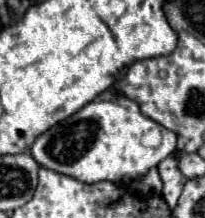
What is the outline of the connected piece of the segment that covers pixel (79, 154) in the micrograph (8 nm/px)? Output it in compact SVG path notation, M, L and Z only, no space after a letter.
M117 97L111 101L93 99L77 113L39 135L29 153L39 165L83 183L111 181L115 185L125 185L157 167L159 161L175 151L175 143L175 133L145 117L135 101Z

